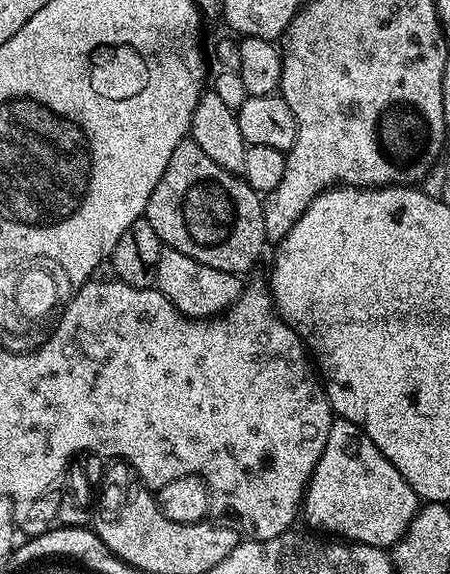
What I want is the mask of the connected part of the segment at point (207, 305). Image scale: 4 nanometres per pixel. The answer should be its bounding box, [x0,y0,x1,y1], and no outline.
[155,248,243,319]

